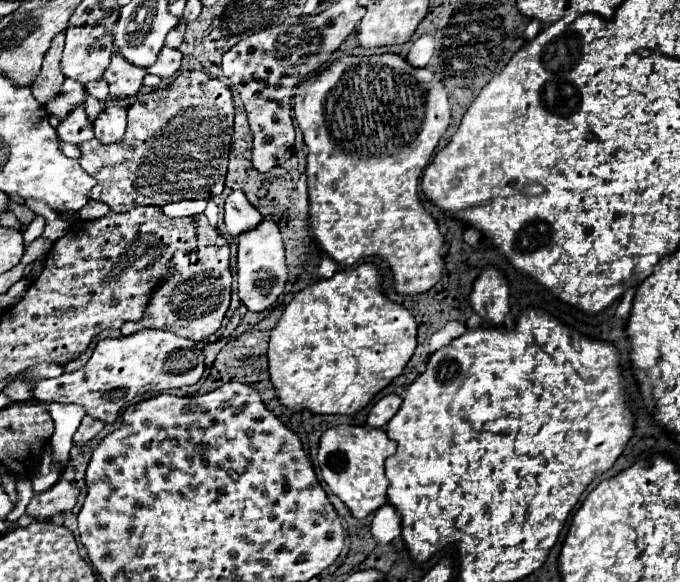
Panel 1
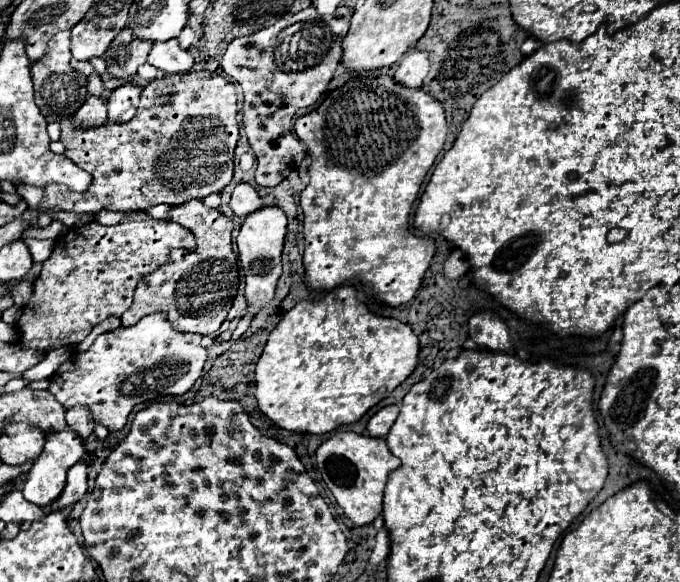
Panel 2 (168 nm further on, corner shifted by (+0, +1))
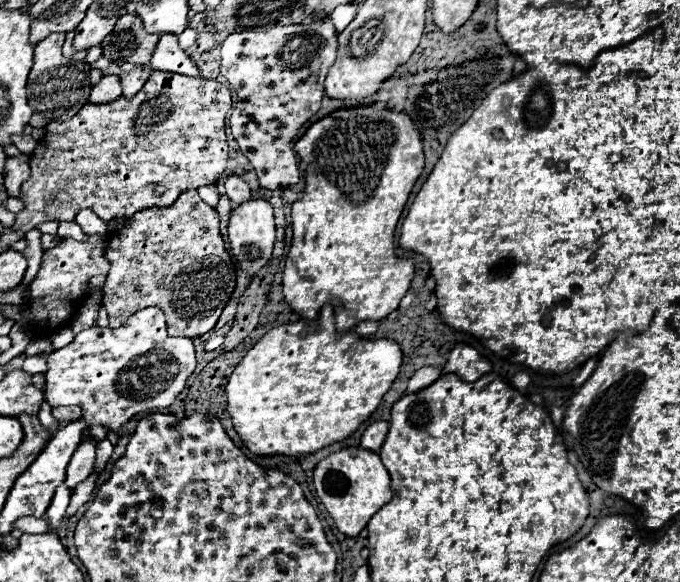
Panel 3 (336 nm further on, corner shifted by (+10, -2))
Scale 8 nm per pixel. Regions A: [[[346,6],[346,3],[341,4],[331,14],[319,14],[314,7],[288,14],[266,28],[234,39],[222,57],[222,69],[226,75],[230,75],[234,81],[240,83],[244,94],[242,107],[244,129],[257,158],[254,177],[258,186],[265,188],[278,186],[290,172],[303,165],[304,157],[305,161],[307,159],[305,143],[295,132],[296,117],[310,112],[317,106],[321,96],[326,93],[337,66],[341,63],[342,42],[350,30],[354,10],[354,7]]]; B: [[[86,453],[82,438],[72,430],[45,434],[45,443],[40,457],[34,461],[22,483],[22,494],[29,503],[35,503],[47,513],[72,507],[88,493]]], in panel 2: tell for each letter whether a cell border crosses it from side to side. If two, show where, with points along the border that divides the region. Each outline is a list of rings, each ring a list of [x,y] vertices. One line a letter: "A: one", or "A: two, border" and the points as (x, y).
A: one
B: two, border (84, 459), (78, 460), (66, 472), (65, 484), (58, 496), (42, 507)

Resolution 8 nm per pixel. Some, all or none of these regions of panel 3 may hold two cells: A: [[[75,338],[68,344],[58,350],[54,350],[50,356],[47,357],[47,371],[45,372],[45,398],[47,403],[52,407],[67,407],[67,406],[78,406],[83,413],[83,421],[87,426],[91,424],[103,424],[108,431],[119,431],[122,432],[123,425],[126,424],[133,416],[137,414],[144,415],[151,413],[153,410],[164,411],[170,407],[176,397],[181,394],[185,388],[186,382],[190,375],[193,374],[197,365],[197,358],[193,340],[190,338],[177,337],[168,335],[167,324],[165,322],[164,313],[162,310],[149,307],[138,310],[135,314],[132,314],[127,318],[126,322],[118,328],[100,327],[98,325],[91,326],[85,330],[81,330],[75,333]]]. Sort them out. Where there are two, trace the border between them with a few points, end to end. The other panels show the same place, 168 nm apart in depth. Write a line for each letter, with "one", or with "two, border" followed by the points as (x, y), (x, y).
A: one

